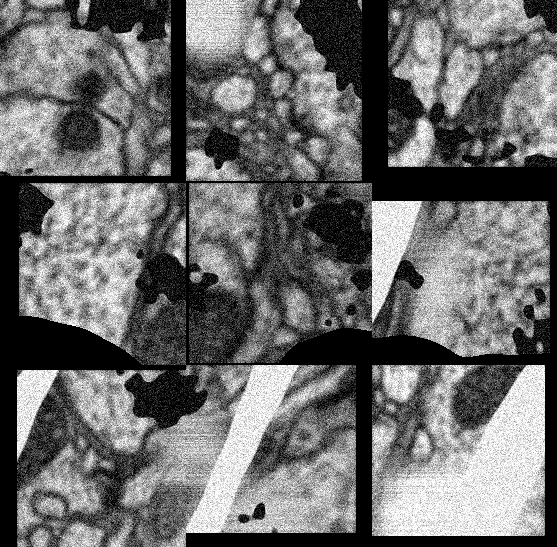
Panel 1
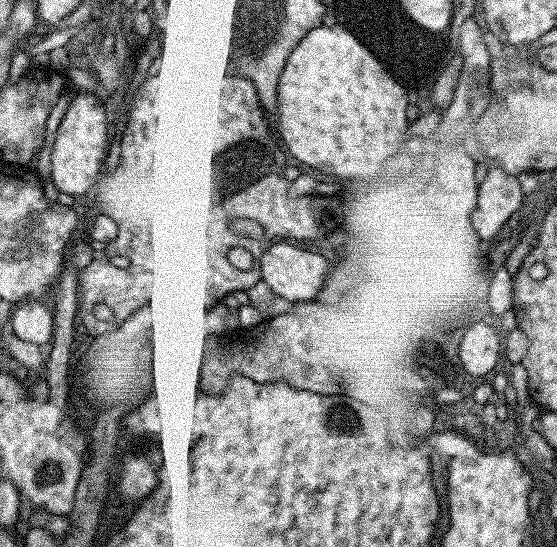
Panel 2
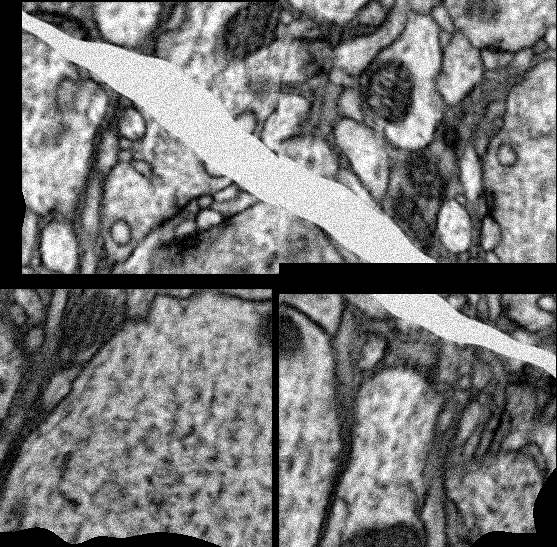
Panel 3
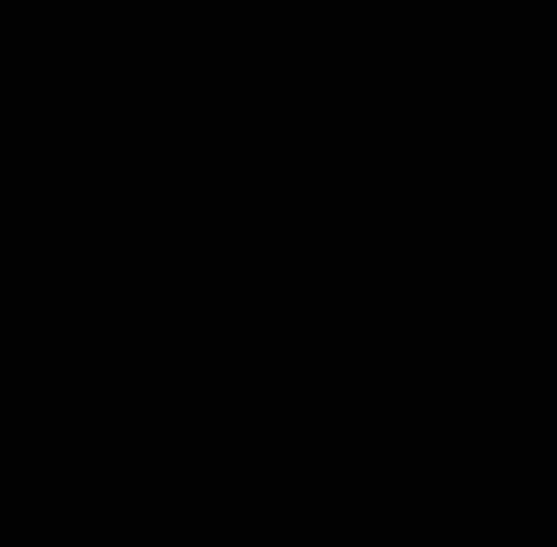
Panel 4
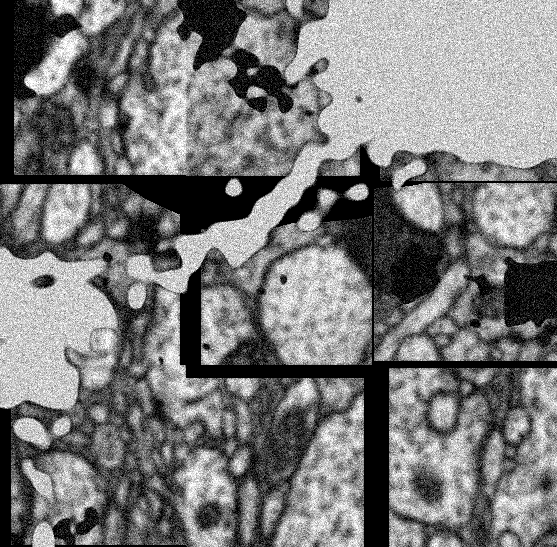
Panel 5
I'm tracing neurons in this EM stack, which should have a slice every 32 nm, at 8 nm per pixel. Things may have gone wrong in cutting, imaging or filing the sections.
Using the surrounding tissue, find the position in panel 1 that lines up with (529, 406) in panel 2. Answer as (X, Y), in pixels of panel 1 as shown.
(293, 131)

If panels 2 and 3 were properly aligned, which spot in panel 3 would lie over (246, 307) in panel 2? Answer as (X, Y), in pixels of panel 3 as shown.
(206, 210)

